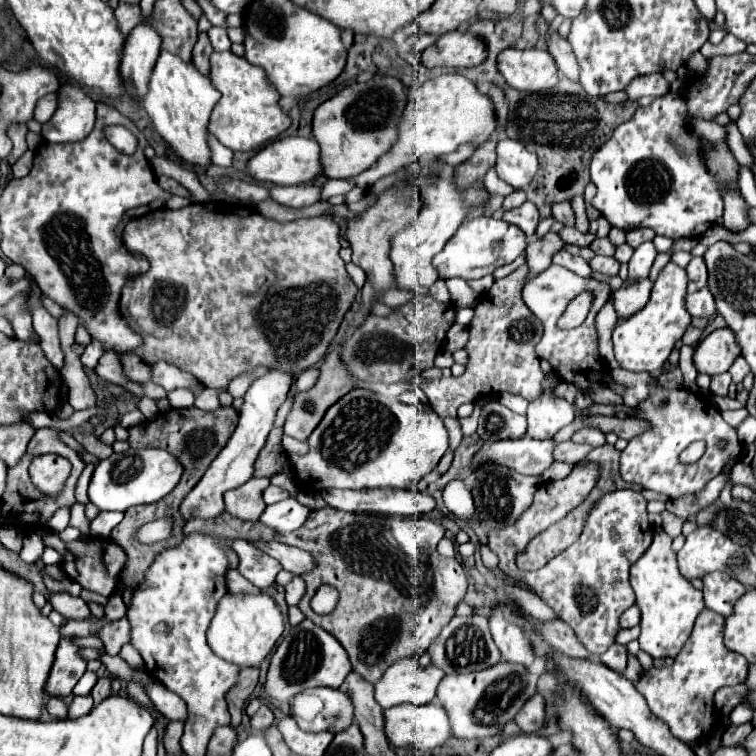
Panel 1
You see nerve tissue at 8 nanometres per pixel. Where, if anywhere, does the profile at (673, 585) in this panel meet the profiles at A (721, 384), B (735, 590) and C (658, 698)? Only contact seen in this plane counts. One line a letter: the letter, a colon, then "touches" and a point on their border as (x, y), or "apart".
A: apart
B: touches (703, 599)
C: touches (690, 633)

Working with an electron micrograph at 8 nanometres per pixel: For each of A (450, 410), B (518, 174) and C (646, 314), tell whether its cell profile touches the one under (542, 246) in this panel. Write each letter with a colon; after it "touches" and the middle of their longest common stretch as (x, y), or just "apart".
A: touches (526, 272)
B: apart
C: apart

